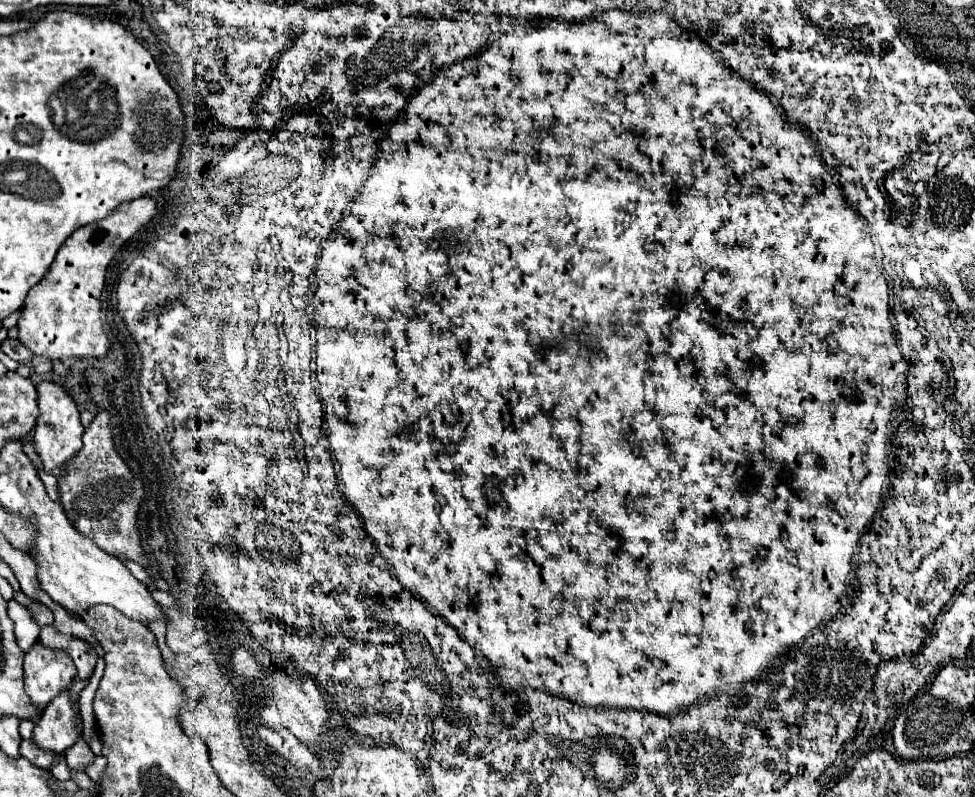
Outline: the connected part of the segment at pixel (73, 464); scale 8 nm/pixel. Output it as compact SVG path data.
M104 409L84 431L82 449L74 455L70 463L66 463L64 475L58 479L60 505L68 521L74 525L74 529L78 529L84 537L90 537L94 543L98 543L100 549L120 559L148 567L152 553L142 547L142 537L138 529L138 513L146 493L146 485L142 483L140 477L132 473L132 469L120 457L112 441L110 419L112 413Z

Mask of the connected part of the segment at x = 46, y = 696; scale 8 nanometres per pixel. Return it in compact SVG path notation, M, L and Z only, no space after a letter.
M36 641L24 653L24 691L34 705L48 705L76 675L76 665L66 651L50 649Z

